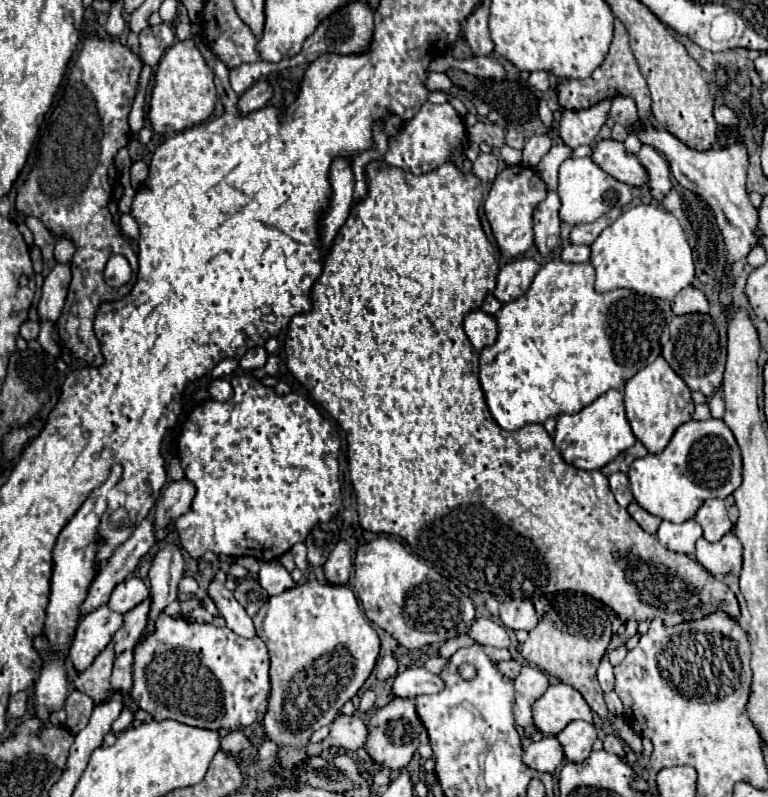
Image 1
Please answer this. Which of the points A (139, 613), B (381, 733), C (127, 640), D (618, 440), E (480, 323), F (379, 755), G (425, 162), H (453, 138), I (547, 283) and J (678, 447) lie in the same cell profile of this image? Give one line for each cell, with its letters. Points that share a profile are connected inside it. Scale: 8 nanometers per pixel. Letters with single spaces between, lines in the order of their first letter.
A C
B F
D
E
G H
I
J

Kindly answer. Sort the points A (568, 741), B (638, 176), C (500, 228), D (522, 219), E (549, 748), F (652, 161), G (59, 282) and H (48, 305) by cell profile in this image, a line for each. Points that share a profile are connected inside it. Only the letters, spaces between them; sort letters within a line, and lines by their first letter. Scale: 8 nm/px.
A
B
C D
E
F
G H

